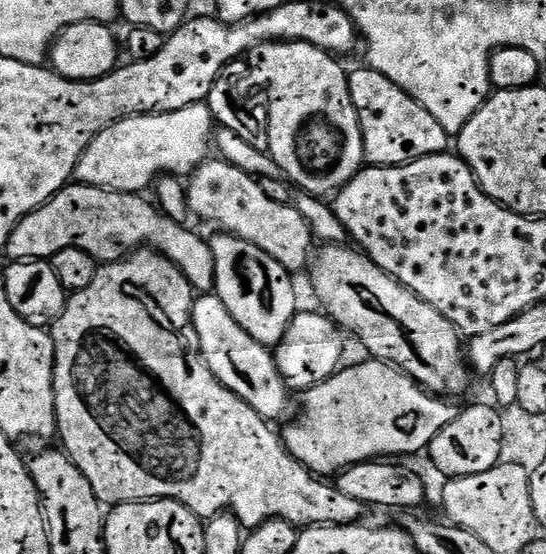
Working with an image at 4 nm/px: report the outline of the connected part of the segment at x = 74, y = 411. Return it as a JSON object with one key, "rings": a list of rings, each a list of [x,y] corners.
{"rings":[[[142,246],[136,252],[131,252],[127,256],[121,257],[119,260],[105,262],[100,265],[95,274],[95,279],[91,281],[91,286],[87,286],[87,290],[79,290],[72,293],[65,301],[65,309],[63,314],[55,321],[51,335],[53,338],[53,349],[55,350],[55,370],[53,371],[53,385],[55,386],[55,414],[57,415],[57,436],[61,440],[60,447],[75,462],[75,466],[79,466],[79,470],[83,470],[83,474],[87,474],[87,482],[91,482],[91,490],[95,490],[95,494],[101,500],[102,505],[116,506],[119,504],[135,504],[142,500],[177,500],[183,506],[187,506],[196,516],[208,518],[216,516],[219,512],[232,512],[236,516],[242,529],[252,530],[258,528],[263,522],[268,520],[282,520],[283,522],[291,522],[298,530],[304,530],[319,524],[355,524],[362,519],[361,516],[367,512],[366,505],[355,502],[355,498],[350,498],[347,494],[343,494],[337,488],[336,483],[326,482],[324,479],[313,475],[309,469],[303,467],[292,454],[285,449],[284,439],[280,435],[277,436],[272,432],[270,421],[264,420],[255,409],[247,406],[247,402],[243,402],[243,398],[236,396],[231,390],[227,390],[227,386],[223,386],[219,382],[219,378],[215,378],[215,374],[211,374],[211,370],[205,365],[205,359],[201,357],[200,351],[195,347],[197,335],[195,334],[195,326],[193,325],[193,302],[195,299],[195,289],[191,286],[191,282],[187,277],[179,271],[167,257],[161,255],[160,252],[149,246]]]}

